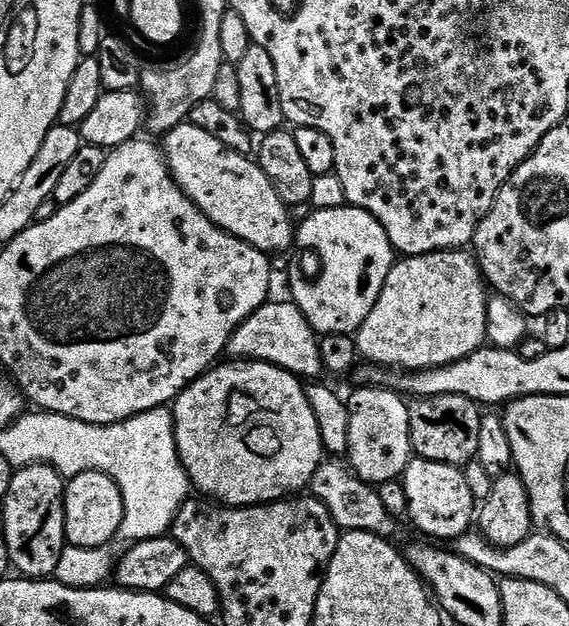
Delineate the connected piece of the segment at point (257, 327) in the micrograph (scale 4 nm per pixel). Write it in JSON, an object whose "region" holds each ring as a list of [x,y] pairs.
{"region":[[[263,304],[230,338],[226,349],[229,357],[237,360],[264,360],[267,364],[277,364],[294,376],[316,378],[325,371],[320,357],[320,341],[312,331],[308,320],[300,309],[289,305]]]}

